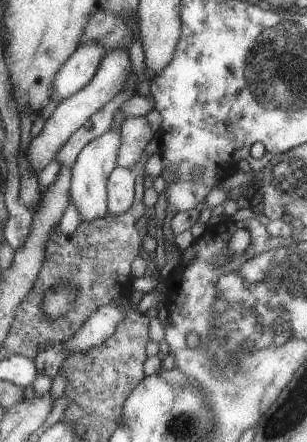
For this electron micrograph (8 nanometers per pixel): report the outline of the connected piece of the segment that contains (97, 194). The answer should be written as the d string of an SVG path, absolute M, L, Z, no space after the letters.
M110 127L108 131L89 141L82 148L82 151L78 152L76 159L71 165L68 195L70 202L72 202L78 210L79 220L81 222L95 220L107 212L106 182L110 172L117 166L116 154L119 145L119 133Z

